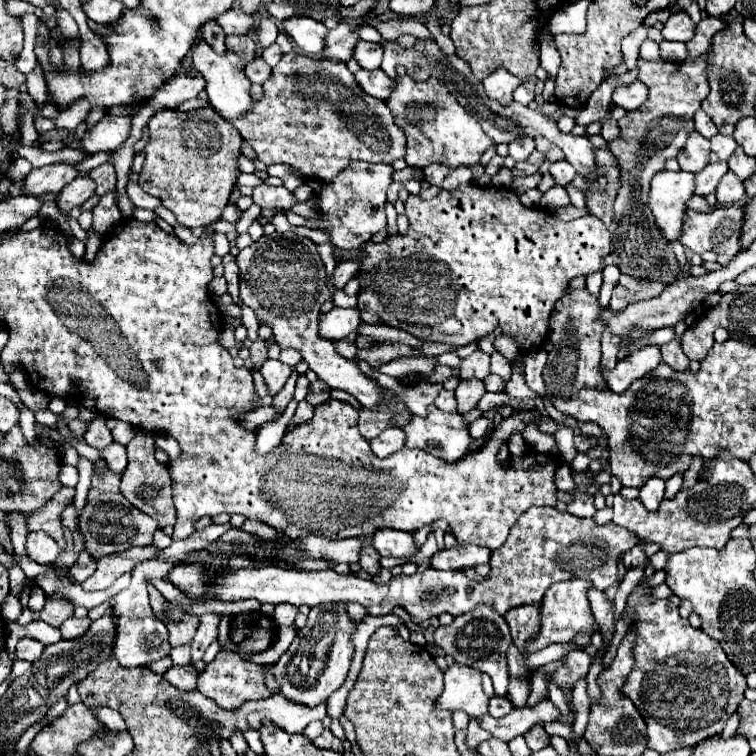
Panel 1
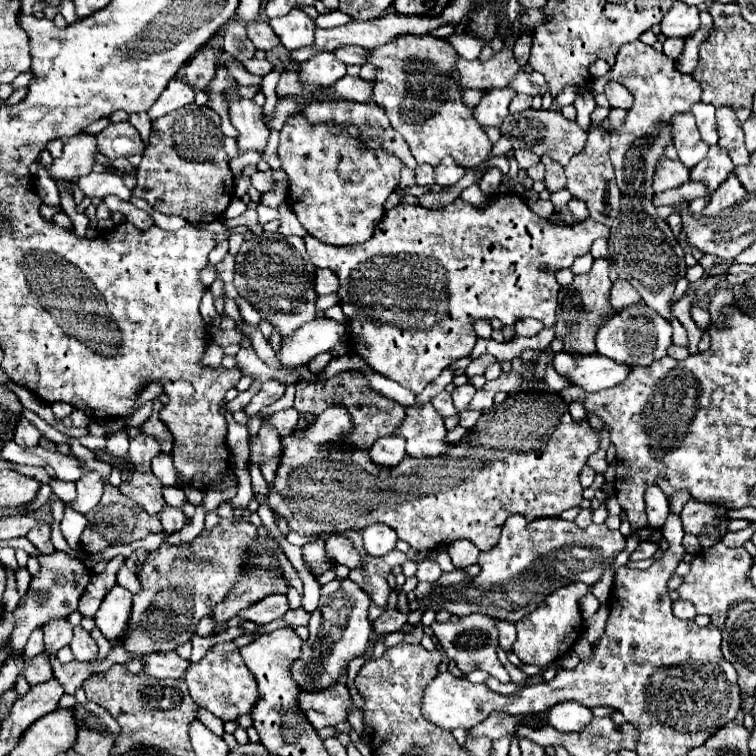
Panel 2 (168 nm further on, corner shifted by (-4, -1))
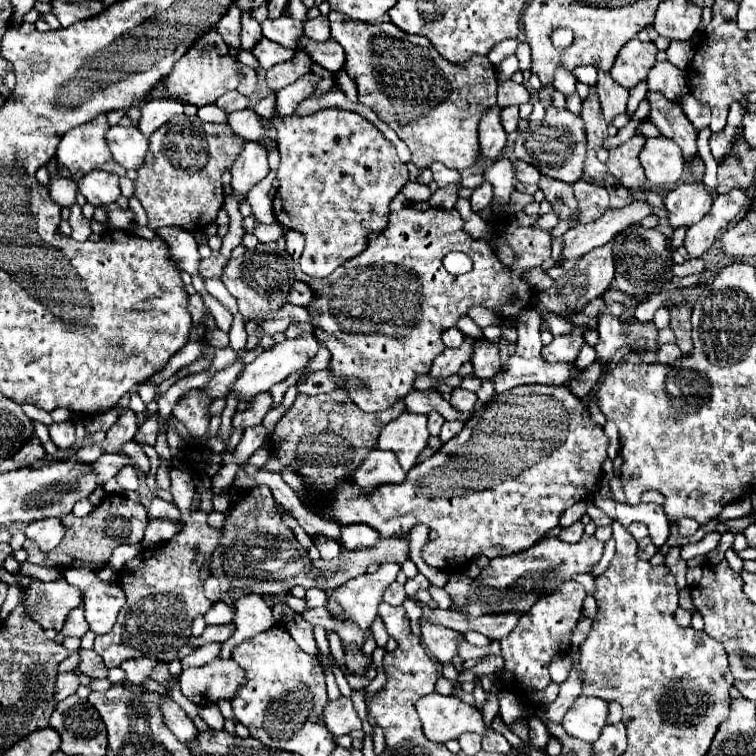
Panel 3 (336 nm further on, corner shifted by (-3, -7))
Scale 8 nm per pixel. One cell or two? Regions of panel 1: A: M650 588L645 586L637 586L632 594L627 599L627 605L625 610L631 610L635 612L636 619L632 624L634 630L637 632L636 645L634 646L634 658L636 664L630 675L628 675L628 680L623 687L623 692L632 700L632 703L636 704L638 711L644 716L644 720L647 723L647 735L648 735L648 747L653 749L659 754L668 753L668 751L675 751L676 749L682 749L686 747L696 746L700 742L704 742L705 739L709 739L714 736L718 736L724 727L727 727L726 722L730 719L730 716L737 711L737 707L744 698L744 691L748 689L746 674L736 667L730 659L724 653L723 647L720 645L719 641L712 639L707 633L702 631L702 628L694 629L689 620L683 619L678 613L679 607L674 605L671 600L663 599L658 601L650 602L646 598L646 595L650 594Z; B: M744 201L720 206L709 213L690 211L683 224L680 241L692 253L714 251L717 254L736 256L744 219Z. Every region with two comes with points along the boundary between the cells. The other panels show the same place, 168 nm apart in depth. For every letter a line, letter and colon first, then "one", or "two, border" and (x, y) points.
A: one
B: one

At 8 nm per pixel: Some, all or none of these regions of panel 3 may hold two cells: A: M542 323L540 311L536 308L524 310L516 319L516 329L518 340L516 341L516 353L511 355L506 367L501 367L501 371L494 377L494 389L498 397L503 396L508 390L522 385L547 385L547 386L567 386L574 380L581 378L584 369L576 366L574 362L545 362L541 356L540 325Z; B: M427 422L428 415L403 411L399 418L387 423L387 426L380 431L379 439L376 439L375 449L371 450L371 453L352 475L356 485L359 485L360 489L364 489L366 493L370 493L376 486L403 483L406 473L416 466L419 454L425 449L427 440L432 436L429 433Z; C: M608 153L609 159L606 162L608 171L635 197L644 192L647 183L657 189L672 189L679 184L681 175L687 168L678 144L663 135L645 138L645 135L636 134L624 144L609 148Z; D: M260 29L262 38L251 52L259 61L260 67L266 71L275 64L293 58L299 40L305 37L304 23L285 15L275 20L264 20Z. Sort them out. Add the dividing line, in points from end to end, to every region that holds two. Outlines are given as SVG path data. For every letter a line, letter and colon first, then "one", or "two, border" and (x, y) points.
A: one
B: two, border (375, 449), (390, 450), (398, 458), (398, 463), (405, 473)
C: two, border (647, 138), (638, 154), (638, 160), (648, 182)
D: two, border (262, 37), (267, 37), (295, 51)

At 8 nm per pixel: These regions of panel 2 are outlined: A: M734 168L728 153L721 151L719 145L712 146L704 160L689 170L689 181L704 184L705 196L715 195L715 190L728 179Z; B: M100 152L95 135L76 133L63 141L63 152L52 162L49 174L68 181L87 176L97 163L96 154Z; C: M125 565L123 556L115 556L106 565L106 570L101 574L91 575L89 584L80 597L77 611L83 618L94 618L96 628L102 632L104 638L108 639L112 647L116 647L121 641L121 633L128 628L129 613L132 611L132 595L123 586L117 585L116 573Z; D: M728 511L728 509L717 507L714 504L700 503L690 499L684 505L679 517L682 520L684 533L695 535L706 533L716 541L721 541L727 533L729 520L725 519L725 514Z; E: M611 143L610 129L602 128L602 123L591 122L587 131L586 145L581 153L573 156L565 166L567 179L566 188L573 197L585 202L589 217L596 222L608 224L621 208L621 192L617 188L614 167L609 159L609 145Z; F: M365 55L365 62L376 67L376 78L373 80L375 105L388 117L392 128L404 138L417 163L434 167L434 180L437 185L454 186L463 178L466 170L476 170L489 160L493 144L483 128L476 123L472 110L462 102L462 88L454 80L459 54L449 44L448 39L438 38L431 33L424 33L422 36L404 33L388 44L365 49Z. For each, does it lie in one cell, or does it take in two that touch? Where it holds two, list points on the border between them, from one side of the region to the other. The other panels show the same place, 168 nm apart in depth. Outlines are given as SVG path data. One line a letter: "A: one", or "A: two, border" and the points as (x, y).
A: one
B: one
C: two, border (116, 585), (114, 584), (103, 595), (93, 617)
D: one
E: one
F: two, border (435, 167), (448, 155), (467, 169)

